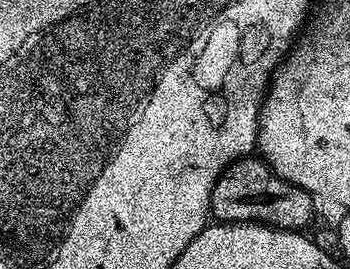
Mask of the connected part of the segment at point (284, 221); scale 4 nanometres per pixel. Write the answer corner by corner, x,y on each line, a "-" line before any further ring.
257,156
237,159
215,180
209,201
210,215
218,223
256,222
276,230
304,231
313,218
315,199
306,190
274,174
268,163

